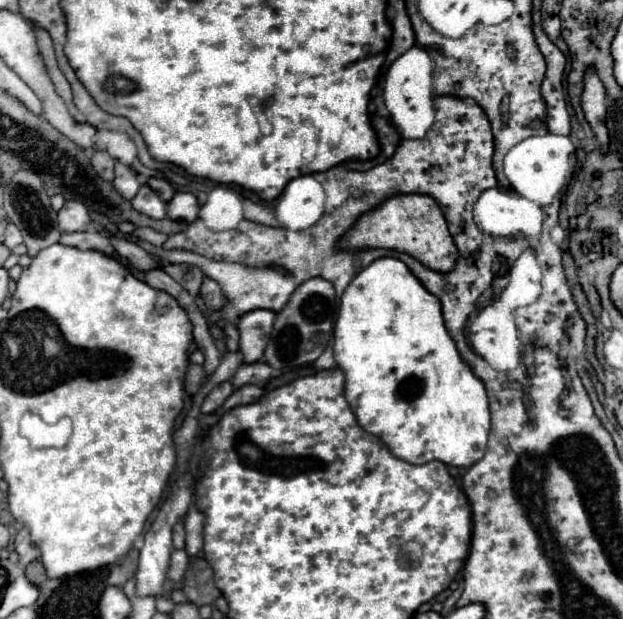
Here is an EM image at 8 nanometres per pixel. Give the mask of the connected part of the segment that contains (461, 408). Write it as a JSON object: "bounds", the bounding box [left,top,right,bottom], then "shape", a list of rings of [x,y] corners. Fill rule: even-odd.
{"bounds":[333,257,491,467],"shape":[[[383,257],[383,259],[373,261],[367,269],[363,269],[349,283],[349,287],[345,289],[345,293],[341,297],[341,309],[339,309],[339,317],[337,317],[333,335],[335,335],[333,355],[335,355],[337,365],[345,373],[345,397],[347,397],[353,413],[357,415],[359,423],[363,425],[363,429],[367,429],[369,433],[373,433],[381,441],[385,441],[387,447],[391,449],[391,453],[395,453],[397,457],[401,457],[401,459],[405,459],[409,463],[441,461],[441,463],[451,465],[451,467],[471,467],[473,463],[477,463],[485,455],[487,435],[489,435],[489,427],[491,427],[489,425],[489,403],[487,403],[485,385],[473,375],[473,371],[469,369],[469,365],[457,353],[457,347],[455,347],[451,335],[445,329],[445,323],[443,323],[443,317],[441,317],[439,299],[433,297],[431,293],[427,293],[427,289],[423,289],[423,285],[419,285],[419,279],[407,269],[407,265],[403,265],[399,259]]]}

